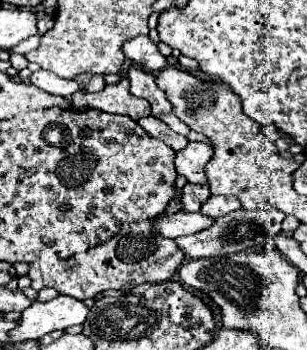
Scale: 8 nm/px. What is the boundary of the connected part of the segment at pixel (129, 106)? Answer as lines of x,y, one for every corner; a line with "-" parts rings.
122,79
116,85
106,85
104,91
100,93
74,93
70,99
78,109
82,107
94,107
104,113
114,113
114,115
128,115
130,119
138,121
140,117
150,115
150,103
146,99
138,99
130,95
128,91
128,81

